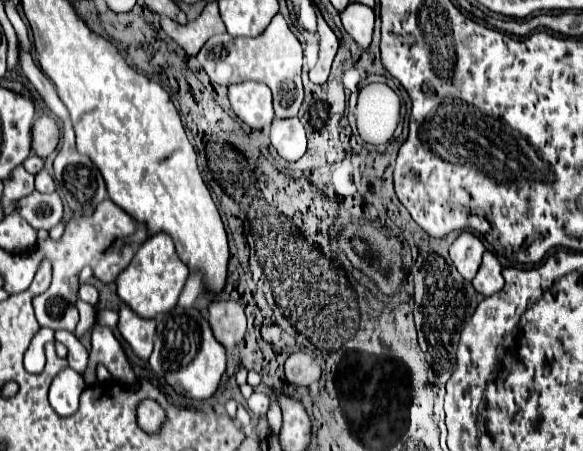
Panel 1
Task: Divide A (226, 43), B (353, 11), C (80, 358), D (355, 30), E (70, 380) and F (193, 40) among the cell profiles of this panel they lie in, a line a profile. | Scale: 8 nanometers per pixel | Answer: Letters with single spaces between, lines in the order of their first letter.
A
B D
C
E
F

